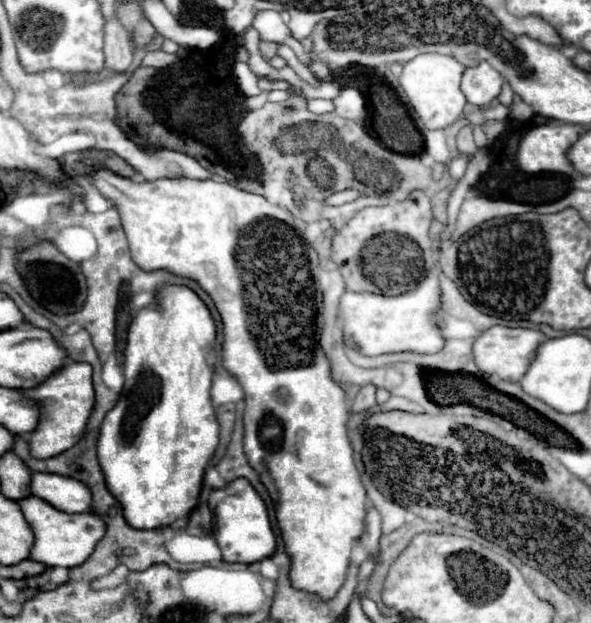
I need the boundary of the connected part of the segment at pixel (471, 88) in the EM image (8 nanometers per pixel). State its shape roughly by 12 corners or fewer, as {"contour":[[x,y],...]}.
{"contour":[[491,64],[465,68],[461,90],[483,108],[501,94],[503,76]]}

